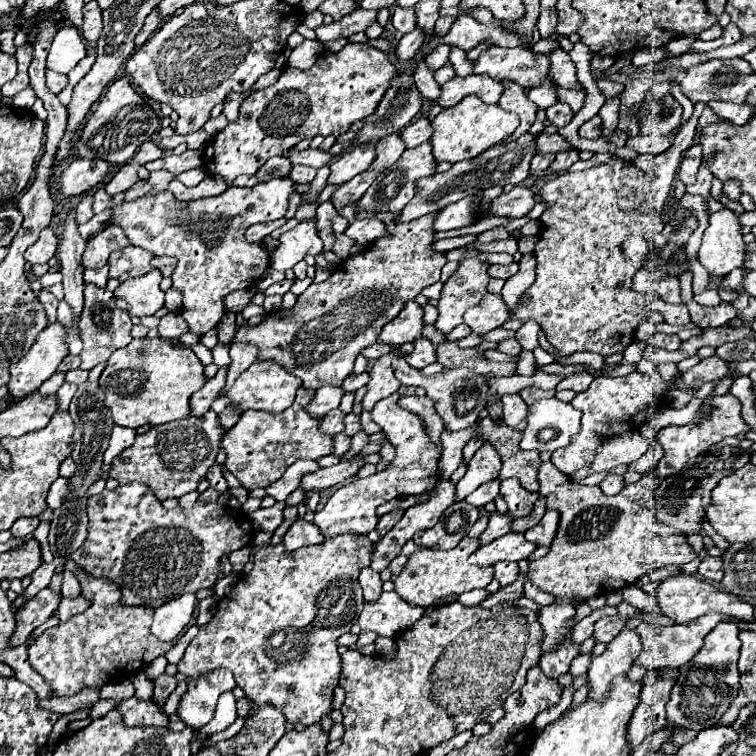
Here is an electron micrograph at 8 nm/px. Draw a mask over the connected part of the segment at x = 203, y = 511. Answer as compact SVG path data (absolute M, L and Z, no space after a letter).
M131 482L125 486L117 486L115 490L103 490L97 496L87 500L87 540L79 550L71 554L71 560L79 564L83 570L97 578L107 578L113 584L119 584L121 600L127 606L151 606L157 608L167 600L185 594L197 592L201 588L211 588L219 576L219 560L227 552L239 550L249 544L253 538L253 526L247 514L241 514L229 506L217 504L219 492L209 488L205 490L193 510L185 510L181 506L173 510L165 510L161 500L139 482Z

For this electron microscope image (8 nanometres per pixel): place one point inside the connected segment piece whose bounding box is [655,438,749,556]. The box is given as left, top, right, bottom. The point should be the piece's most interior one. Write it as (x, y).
(680, 501)

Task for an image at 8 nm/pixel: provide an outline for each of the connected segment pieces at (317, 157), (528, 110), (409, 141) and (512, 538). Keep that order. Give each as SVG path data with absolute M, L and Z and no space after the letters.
M291 148L285 154L291 160L291 164L305 164L305 166L313 166L313 168L321 168L331 160L331 154L321 152L321 150L313 150L313 148L307 148L307 150L301 150L301 152Z
M503 80L503 94L499 98L499 106L503 110L509 110L509 112L515 112L521 120L521 124L517 126L517 130L507 138L507 140L517 140L521 134L525 134L529 130L529 126L535 122L535 114L537 114L537 106L531 104L531 100L525 96L523 92L523 86L515 84L513 80Z
M419 118L419 120L411 122L407 128L403 128L399 132L399 136L403 138L407 148L415 148L415 146L423 144L431 136L431 124L429 124L427 118Z
M509 532L507 536L501 536L497 540L493 540L487 546L479 546L477 552L473 552L469 556L469 564L475 566L493 566L495 562L511 561L519 562L523 558L527 558L537 546L527 542L523 538L523 534L515 534Z

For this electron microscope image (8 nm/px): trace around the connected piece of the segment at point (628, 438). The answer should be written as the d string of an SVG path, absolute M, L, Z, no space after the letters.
M633 430L633 432L625 432L623 436L617 436L609 442L605 442L597 454L593 464L589 464L587 468L593 472L603 472L603 470L611 470L619 464L631 464L635 460L639 460L649 448L649 442L641 436L641 432Z

